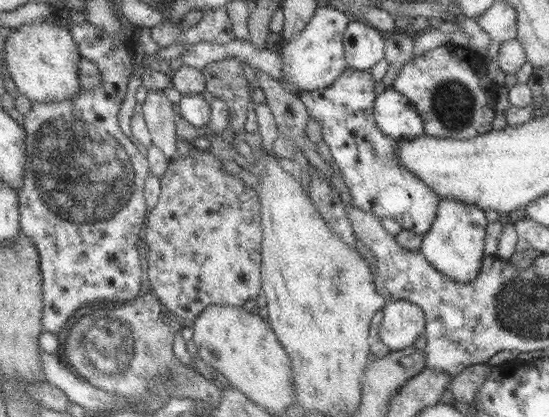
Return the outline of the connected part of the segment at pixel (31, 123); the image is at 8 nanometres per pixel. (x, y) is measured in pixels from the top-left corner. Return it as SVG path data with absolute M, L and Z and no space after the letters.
M87 22L84 24L74 24L71 29L72 35L75 37L82 55L89 60L94 61L100 71L102 71L102 86L93 90L85 90L82 88L78 92L78 96L72 99L66 99L60 102L32 103L31 110L26 114L24 121L24 129L27 130L27 147L28 147L28 164L25 169L24 184L19 190L19 199L21 204L21 231L28 234L32 238L32 242L38 246L40 252L41 267L43 270L43 293L45 297L45 310L43 324L45 331L52 333L60 333L68 321L74 317L74 313L84 307L90 305L94 301L116 301L118 303L131 303L138 296L142 295L142 283L144 283L144 271L142 271L142 249L138 249L138 241L136 239L142 229L145 229L147 217L149 216L149 208L147 205L146 188L147 180L151 177L151 166L149 165L148 155L144 157L142 151L138 149L138 145L122 131L120 121L118 121L118 113L120 107L126 101L128 95L128 83L132 79L134 73L134 47L136 47L136 29L125 24L124 30L120 34L108 34L106 30Z

